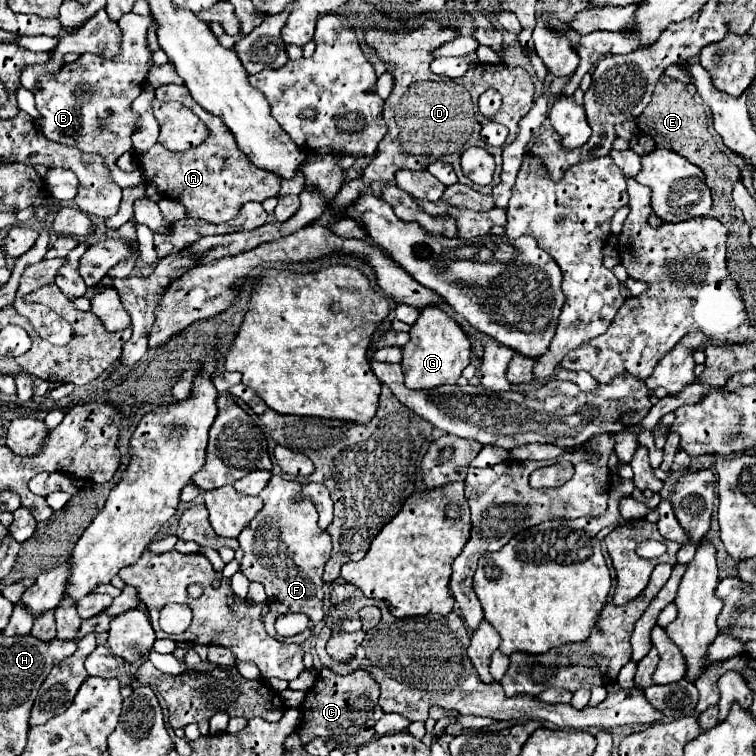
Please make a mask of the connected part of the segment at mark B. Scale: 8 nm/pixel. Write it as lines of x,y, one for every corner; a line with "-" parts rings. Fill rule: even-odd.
133,12
123,14
119,20
123,40
115,58
83,54
79,56
79,60
65,64
55,78
43,76
35,92
35,104
39,114
43,116
43,134
61,144
77,146
81,152
101,154
105,168
111,172
111,178
121,188
143,184
143,176
139,170
131,174
119,172
115,162
123,152
127,152
127,148
131,146
131,134
135,132
137,118
129,106
141,94
147,74
149,52
145,34
149,24
151,16
137,16
-
109,110
113,114
109,114

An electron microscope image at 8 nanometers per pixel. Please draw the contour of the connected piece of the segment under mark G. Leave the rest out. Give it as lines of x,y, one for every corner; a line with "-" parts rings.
439,306
421,308
417,322
409,330
409,342
401,348
405,386
411,390
427,390
439,384
455,384
463,368
471,362
471,342
461,324

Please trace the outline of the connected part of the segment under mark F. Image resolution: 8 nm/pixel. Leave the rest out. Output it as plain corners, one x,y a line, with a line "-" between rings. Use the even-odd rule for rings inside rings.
273,474
267,486
261,490
259,498
263,500
263,508
255,514
251,524
247,524
241,532
239,546
243,548
245,556
241,560
241,570
251,582
261,582
267,592
267,604
271,606
273,614
287,614
287,612
303,612
311,618
309,629
293,637
283,637
275,631
275,618
271,618
271,612
263,618
263,626
266,632
276,640
285,643
301,644
311,628
315,628
323,618
323,568
331,556
331,536
317,526
317,510
309,498
297,500
297,494
301,492
301,482
287,480
279,474

